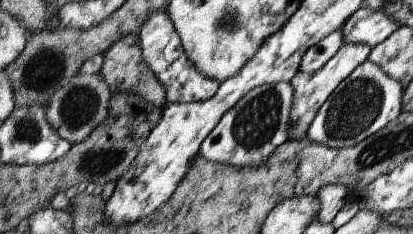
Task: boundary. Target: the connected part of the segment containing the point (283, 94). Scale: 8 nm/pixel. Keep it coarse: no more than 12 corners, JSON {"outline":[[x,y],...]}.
{"outline":[[294,88],[246,94],[200,154],[257,168],[291,136]]}

